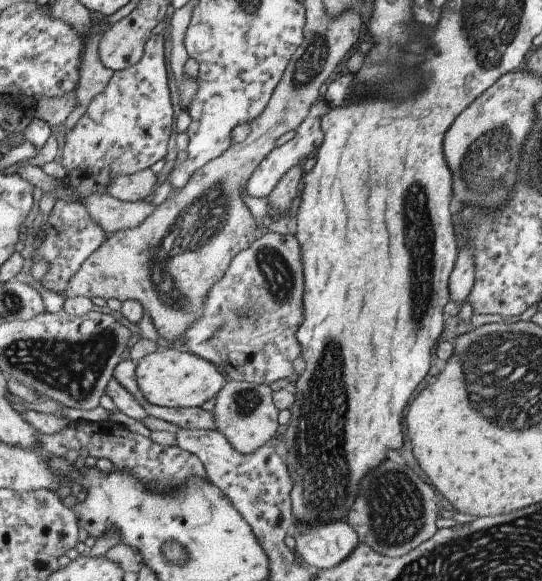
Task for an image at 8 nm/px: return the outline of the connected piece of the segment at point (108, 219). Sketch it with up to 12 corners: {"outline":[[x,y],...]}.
{"outline":[[92,193],[82,203],[107,238],[137,227],[156,209],[150,200]]}

